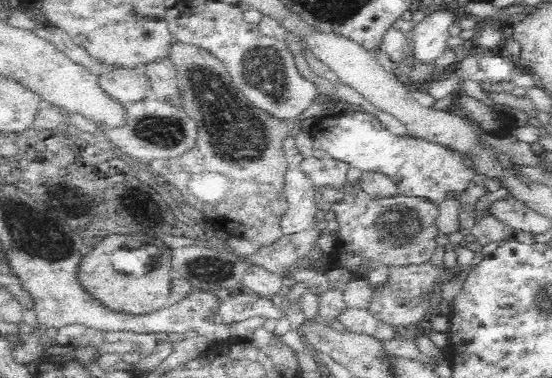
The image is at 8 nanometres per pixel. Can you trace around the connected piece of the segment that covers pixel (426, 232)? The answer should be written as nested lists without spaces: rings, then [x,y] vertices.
[[[354,180],[343,192],[343,199],[332,203],[338,221],[337,240],[329,258],[332,266],[337,266],[337,254],[342,252],[360,256],[362,262],[365,261],[364,271],[354,271],[354,278],[363,278],[369,270],[379,266],[395,268],[430,263],[438,245],[437,205],[423,198],[400,194],[383,199],[372,198]]]

